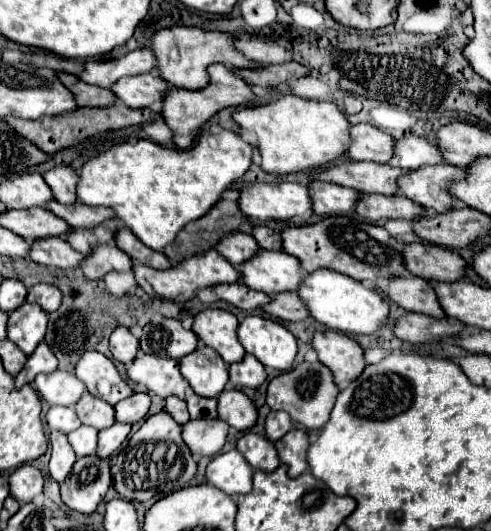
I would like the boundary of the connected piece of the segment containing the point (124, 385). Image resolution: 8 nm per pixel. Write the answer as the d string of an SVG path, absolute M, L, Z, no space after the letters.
M87 351L75 365L75 375L87 385L89 393L117 405L121 399L133 395L131 385L121 379L115 363L99 351Z

